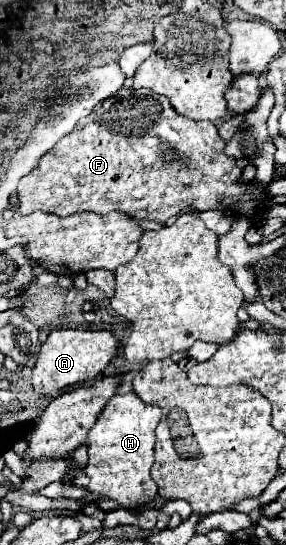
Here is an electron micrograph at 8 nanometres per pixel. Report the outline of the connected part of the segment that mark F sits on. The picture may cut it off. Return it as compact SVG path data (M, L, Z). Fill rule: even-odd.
M121 89L115 97L107 101L99 103L85 119L81 119L75 125L75 129L67 137L63 137L55 145L55 149L51 149L51 153L47 153L41 159L39 167L19 181L17 197L19 197L19 211L23 215L33 211L45 211L55 213L59 217L67 217L79 211L95 211L101 215L111 211L123 211L133 219L149 219L165 223L167 219L177 215L183 207L195 207L199 211L223 209L245 217L259 217L265 213L265 203L269 199L267 189L257 189L251 183L249 185L237 183L237 179L241 177L241 169L235 165L233 157L227 157L223 153L225 141L219 137L217 127L213 123L191 121L189 117L183 117L175 113L167 97L155 95L145 89Z

